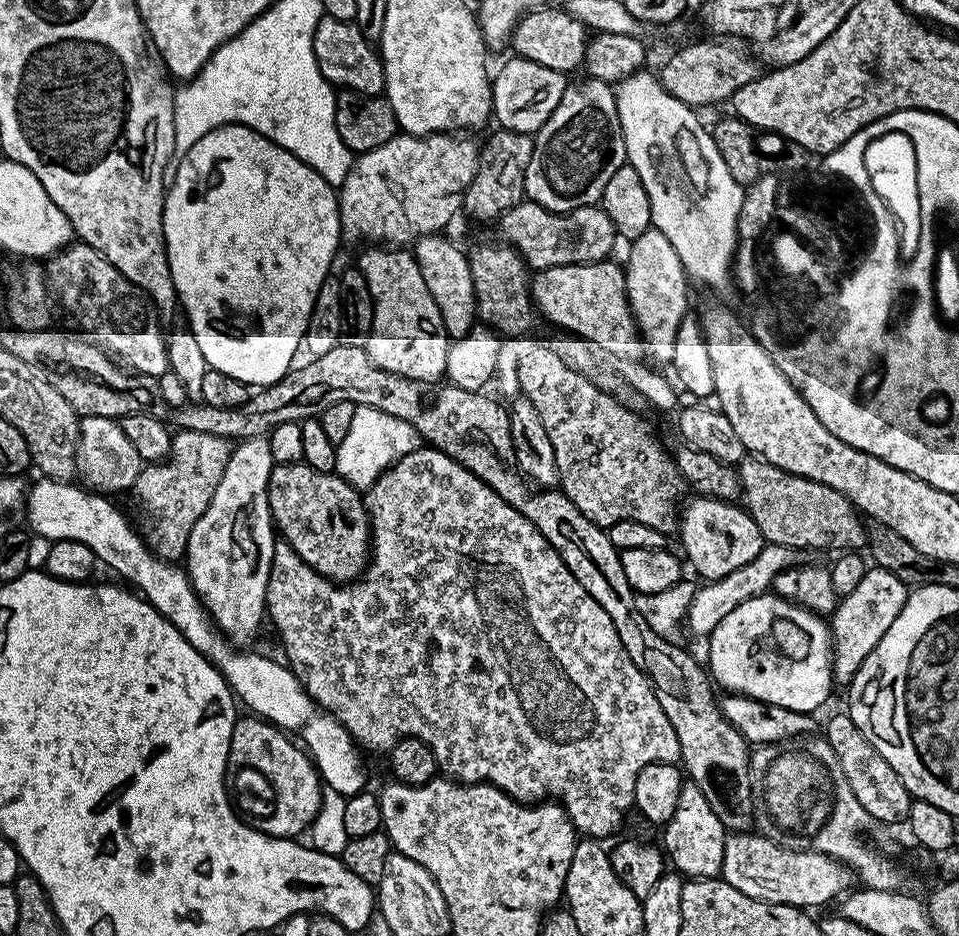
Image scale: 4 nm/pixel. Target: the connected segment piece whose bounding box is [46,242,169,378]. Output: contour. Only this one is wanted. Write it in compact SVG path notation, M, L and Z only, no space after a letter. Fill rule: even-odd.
M72 242L61 248L47 264L47 287L51 295L60 299L61 306L89 332L89 337L97 336L92 338L115 353L133 373L158 378L169 371L168 341L165 329L160 329L160 313L151 298L106 262L102 253L86 243Z

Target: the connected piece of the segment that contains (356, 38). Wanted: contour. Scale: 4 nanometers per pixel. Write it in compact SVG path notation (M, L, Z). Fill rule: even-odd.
M323 16L314 30L314 58L318 62L318 70L327 78L329 84L340 90L361 92L367 96L379 96L384 90L384 62L380 53L374 47L373 41L367 40L358 30L358 26L351 20L339 20Z

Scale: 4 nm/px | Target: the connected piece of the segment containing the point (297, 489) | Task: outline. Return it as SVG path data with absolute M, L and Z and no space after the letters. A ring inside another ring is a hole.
M303 462L299 464L273 464L272 473L268 479L268 505L272 511L275 531L282 537L283 543L290 545L294 554L298 554L298 558L302 558L302 562L309 564L315 572L333 582L351 582L364 575L370 563L370 521L365 497L354 486L350 486L350 482L346 482L335 472L319 472Z

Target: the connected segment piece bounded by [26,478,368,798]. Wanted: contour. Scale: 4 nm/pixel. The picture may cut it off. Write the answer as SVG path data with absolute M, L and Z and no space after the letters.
M40 478L37 481L26 492L26 524L35 535L44 536L49 541L73 540L90 546L103 567L105 564L113 568L121 576L121 581L129 580L124 582L139 590L144 599L154 606L154 610L163 614L180 631L182 638L186 638L194 650L201 652L222 673L237 701L243 707L245 704L249 713L289 734L300 732L299 739L310 753L327 791L329 788L341 798L365 791L368 772L360 757L361 749L329 712L310 699L287 663L280 661L279 664L268 656L248 652L252 650L237 650L229 644L214 627L211 616L205 612L200 597L188 581L187 571L175 563L161 560L148 547L141 533L137 529L135 532L131 522L108 501L111 499L107 495L67 480Z

